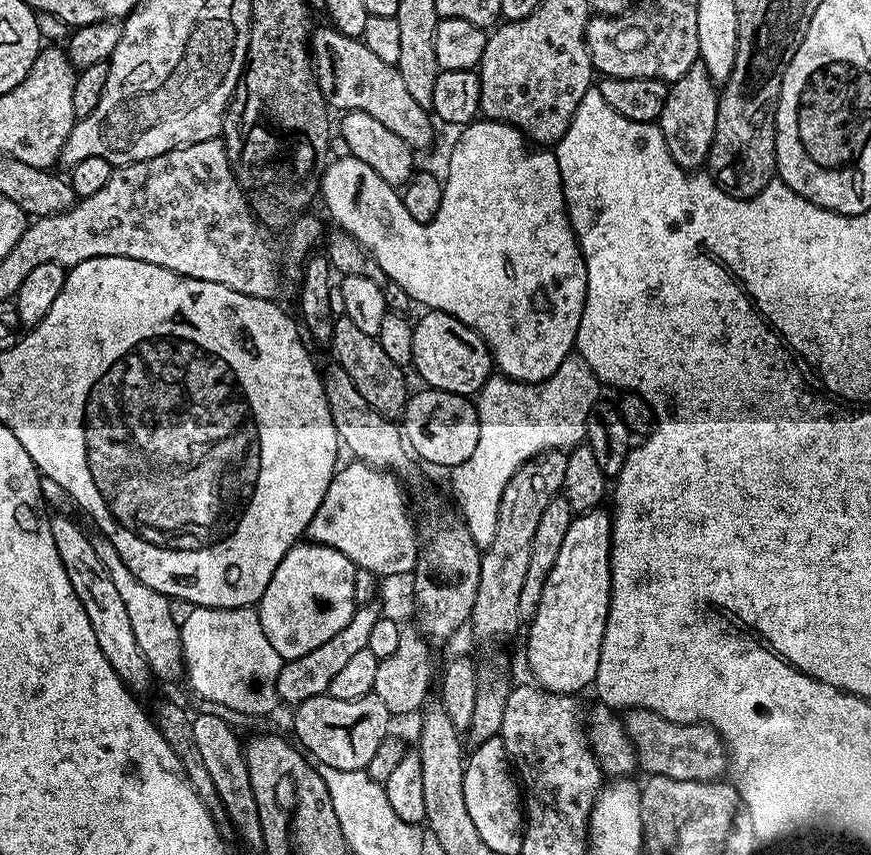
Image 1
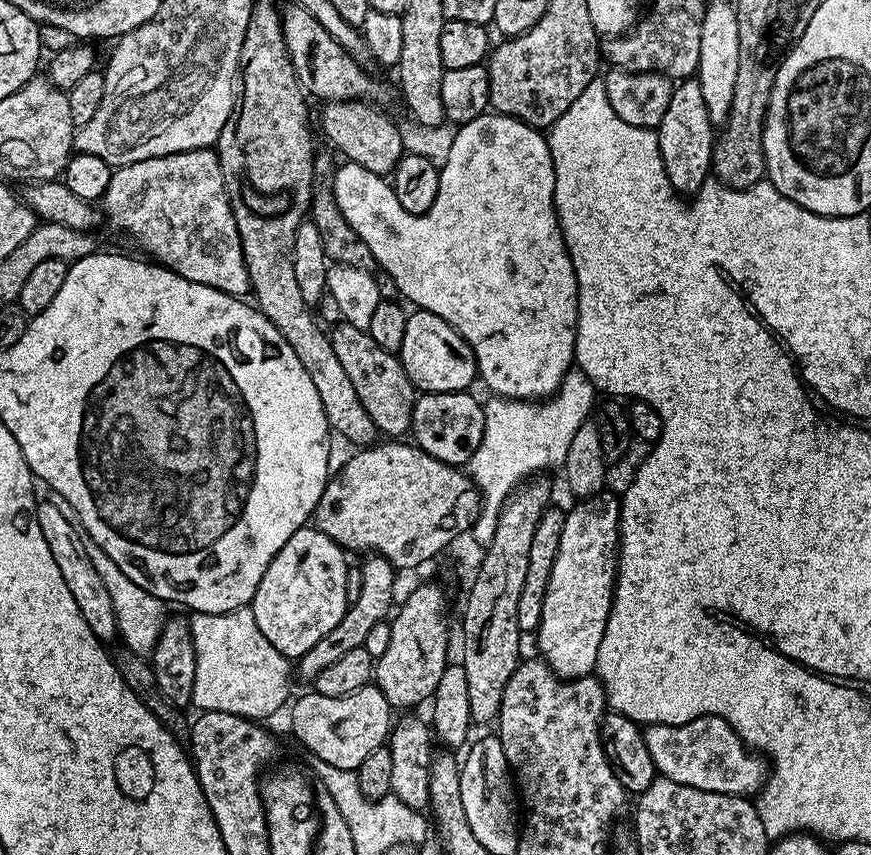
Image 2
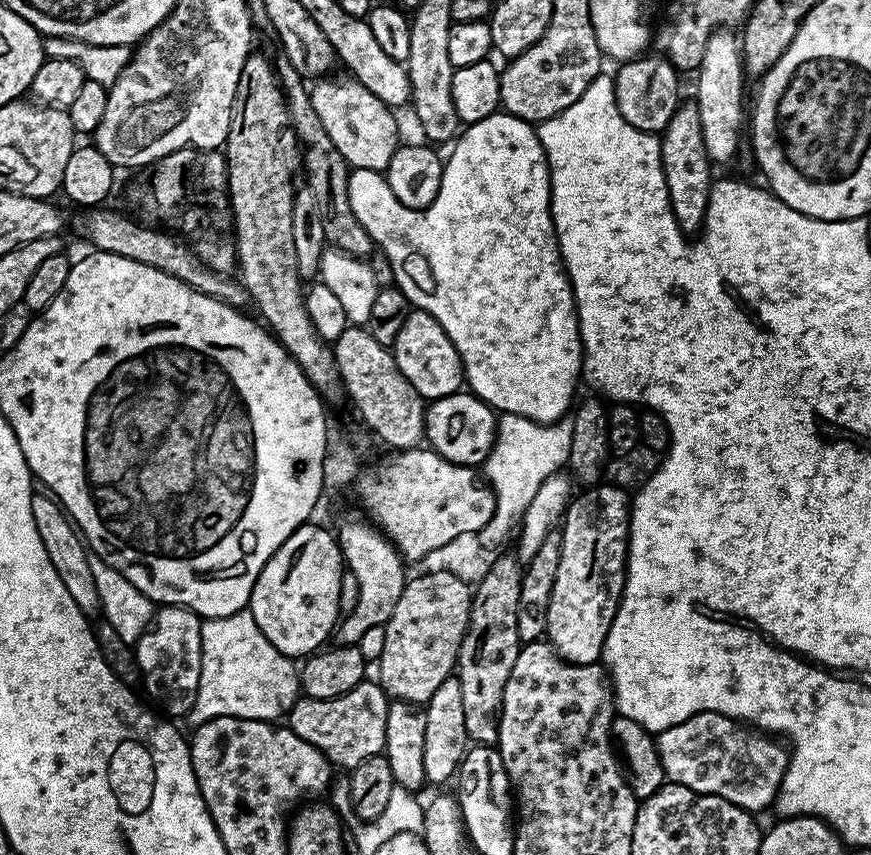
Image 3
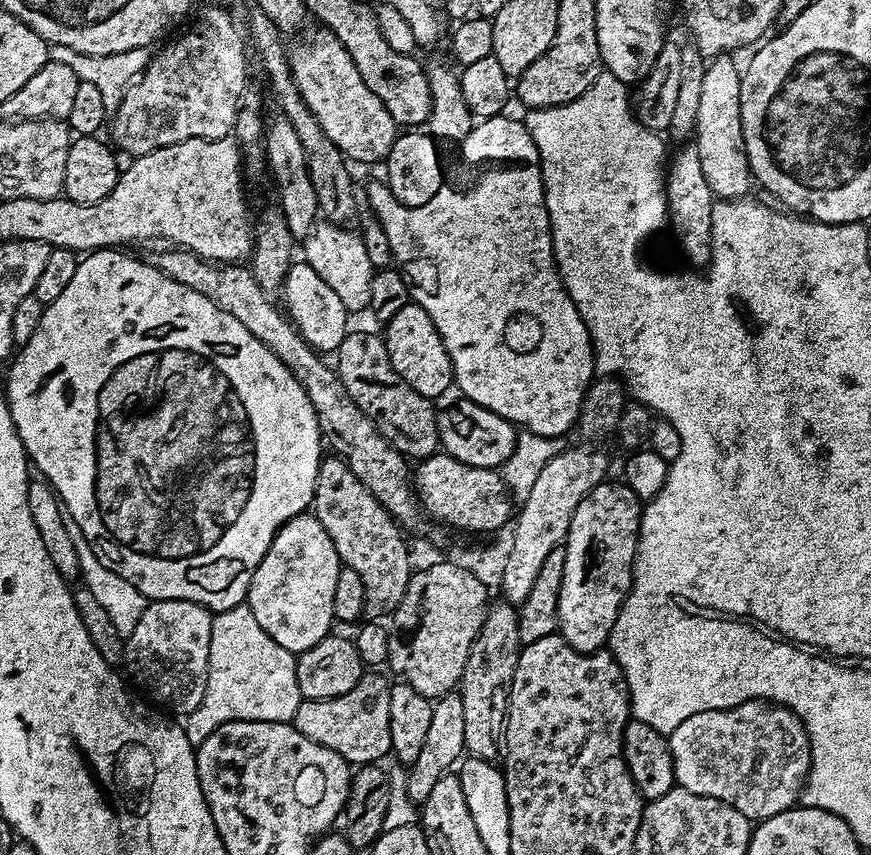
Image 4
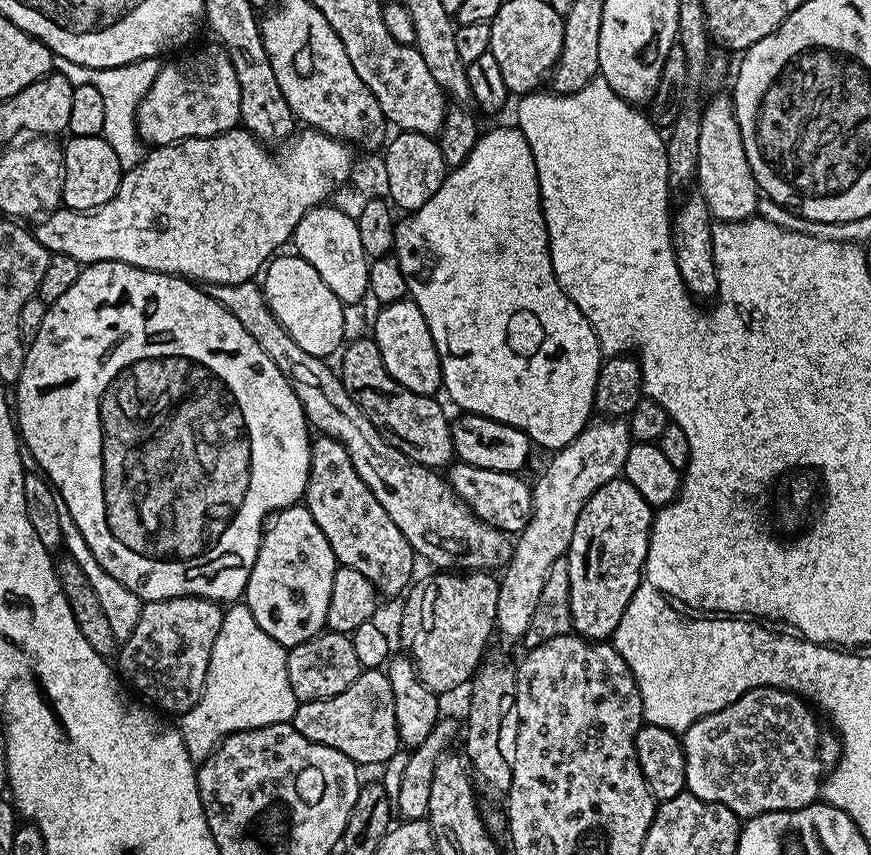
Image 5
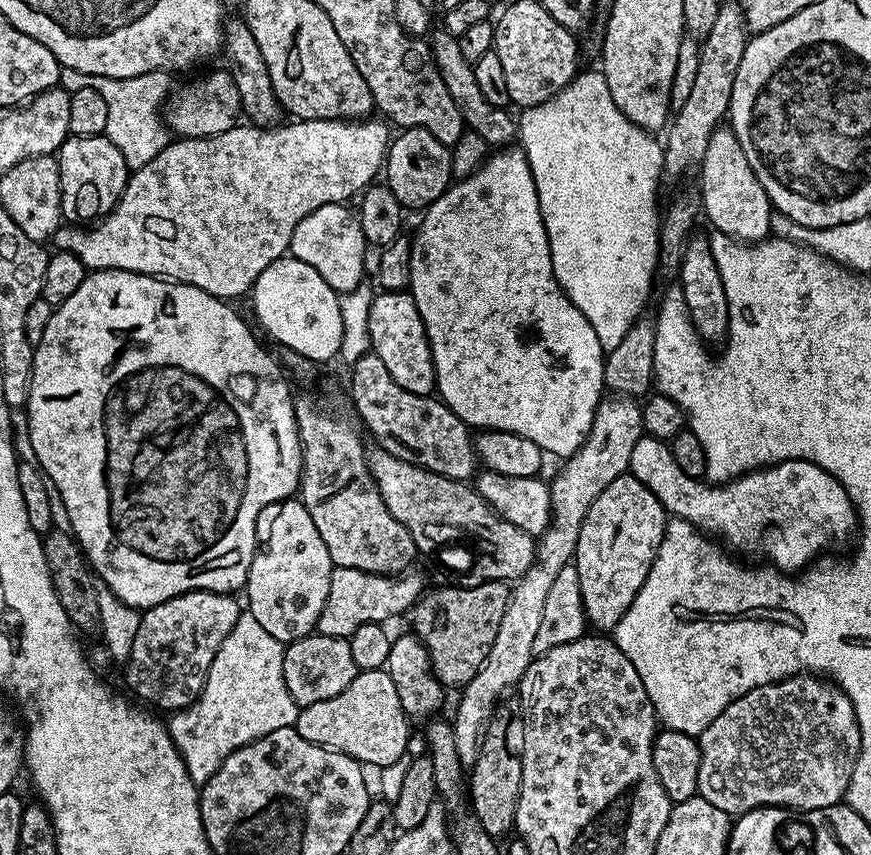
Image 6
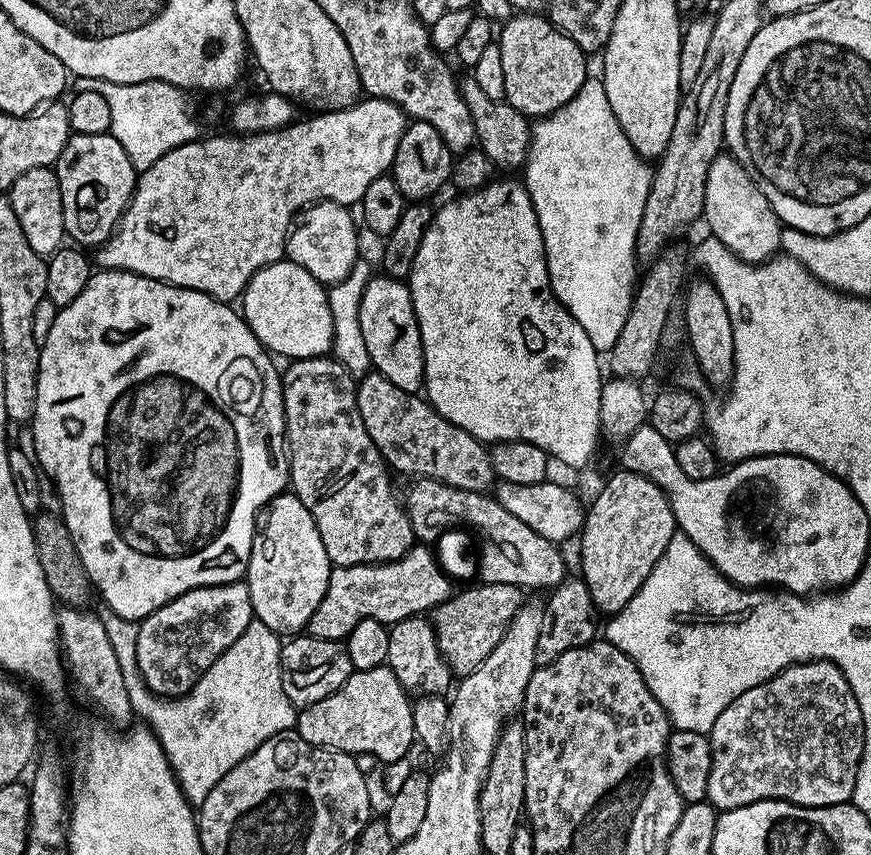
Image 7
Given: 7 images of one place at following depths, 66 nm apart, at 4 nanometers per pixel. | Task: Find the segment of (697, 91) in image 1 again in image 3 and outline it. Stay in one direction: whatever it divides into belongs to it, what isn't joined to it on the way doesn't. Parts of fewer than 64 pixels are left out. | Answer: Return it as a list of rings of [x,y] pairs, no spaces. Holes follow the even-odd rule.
[[[694,102],[681,103],[665,126],[660,136],[660,157],[670,206],[678,226],[686,234],[699,233],[708,209],[708,194],[714,183],[714,164],[708,159],[706,142],[702,140],[702,118],[698,118],[698,106]]]

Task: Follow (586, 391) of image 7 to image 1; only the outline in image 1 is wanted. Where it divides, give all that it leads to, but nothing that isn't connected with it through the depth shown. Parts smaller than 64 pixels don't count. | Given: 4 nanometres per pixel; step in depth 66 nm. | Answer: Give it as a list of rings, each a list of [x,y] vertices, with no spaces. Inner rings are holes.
[[[477,118],[471,124],[459,129],[460,137],[448,156],[448,180],[443,181],[444,193],[442,194],[442,206],[438,214],[428,224],[418,222],[410,218],[406,210],[401,193],[393,185],[386,183],[366,162],[358,162],[358,158],[344,154],[341,160],[329,163],[323,169],[319,177],[319,195],[324,196],[324,204],[332,215],[332,220],[337,229],[350,233],[362,247],[373,256],[384,271],[387,279],[398,282],[402,290],[406,290],[409,301],[425,304],[425,309],[433,312],[445,312],[458,322],[470,326],[488,343],[488,351],[491,352],[495,367],[510,380],[518,380],[522,384],[541,384],[546,378],[550,378],[560,369],[567,356],[573,355],[576,347],[576,335],[578,326],[582,322],[582,310],[586,302],[586,262],[584,255],[580,253],[580,244],[576,241],[576,232],[572,229],[572,220],[568,216],[568,207],[564,201],[564,187],[562,186],[562,174],[558,170],[555,151],[533,150],[529,141],[519,128],[513,124],[503,124],[497,120],[485,120]]]

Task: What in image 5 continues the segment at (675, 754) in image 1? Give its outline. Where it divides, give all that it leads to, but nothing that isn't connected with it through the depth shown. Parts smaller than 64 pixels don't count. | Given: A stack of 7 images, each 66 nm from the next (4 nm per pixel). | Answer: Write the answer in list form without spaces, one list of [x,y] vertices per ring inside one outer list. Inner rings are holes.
[[[755,688],[742,694],[738,702],[703,716],[682,733],[687,791],[706,802],[726,806],[741,818],[767,812],[793,812],[817,803],[822,796],[826,768],[824,772],[824,760],[820,757],[820,724],[815,715],[809,701],[795,692],[785,692],[782,688]]]

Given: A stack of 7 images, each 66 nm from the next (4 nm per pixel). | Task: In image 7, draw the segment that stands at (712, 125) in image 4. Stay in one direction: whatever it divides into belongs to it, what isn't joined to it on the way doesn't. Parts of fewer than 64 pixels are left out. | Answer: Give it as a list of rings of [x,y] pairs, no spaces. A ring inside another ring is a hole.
[[[721,154],[714,158],[710,166],[710,174],[706,174],[706,194],[704,195],[703,223],[708,223],[707,231],[722,242],[734,253],[739,260],[745,260],[747,264],[763,264],[764,261],[773,259],[780,252],[781,223],[770,202],[766,202],[766,194],[758,190],[754,178],[740,165],[730,154]]]

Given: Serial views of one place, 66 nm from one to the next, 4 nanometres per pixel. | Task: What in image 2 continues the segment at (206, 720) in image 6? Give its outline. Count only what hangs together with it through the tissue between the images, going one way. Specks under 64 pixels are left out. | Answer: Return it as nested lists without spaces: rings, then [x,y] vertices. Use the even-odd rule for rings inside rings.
[[[251,607],[230,612],[195,613],[189,624],[195,648],[195,686],[191,705],[197,707],[197,711],[226,712],[263,720],[276,713],[284,703],[284,707],[289,703],[289,659],[259,630]]]

